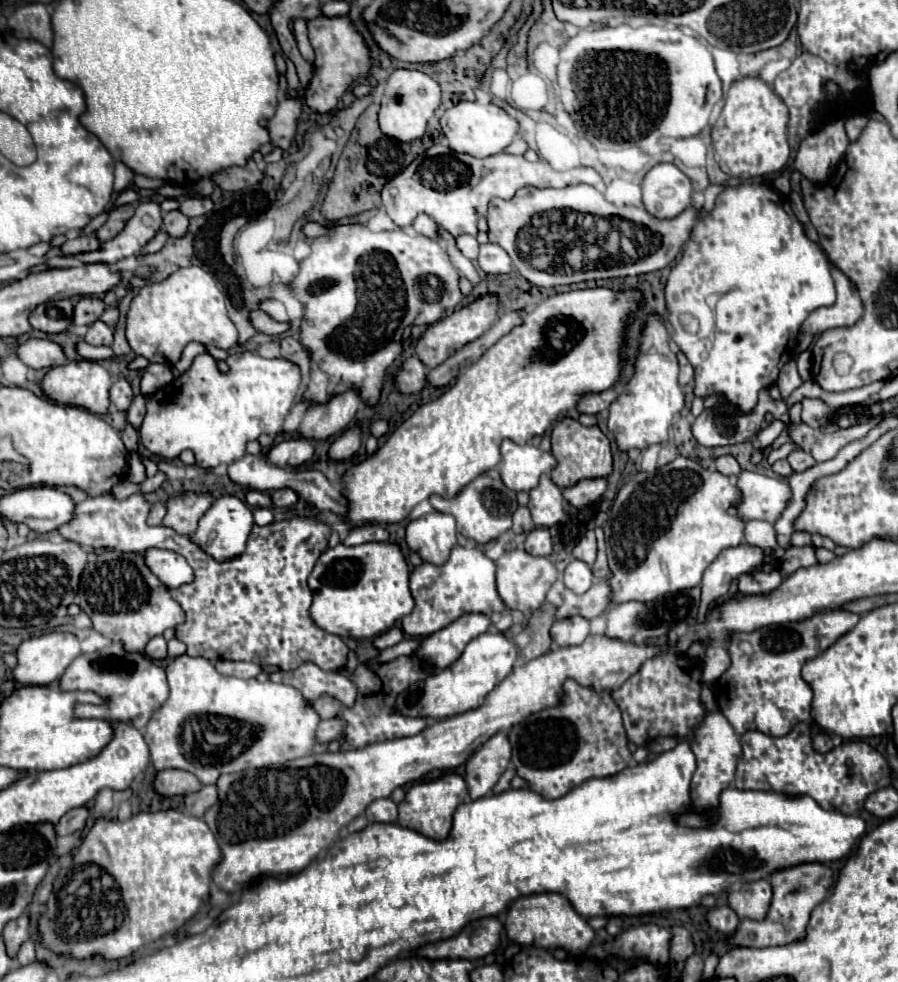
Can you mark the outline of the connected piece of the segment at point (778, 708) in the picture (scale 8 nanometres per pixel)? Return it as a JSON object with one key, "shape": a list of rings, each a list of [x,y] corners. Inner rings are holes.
{"shape":[[[834,609],[816,613],[802,621],[756,629],[752,633],[732,633],[726,647],[732,663],[712,687],[720,703],[720,711],[724,713],[732,729],[738,735],[754,729],[770,737],[784,737],[784,733],[790,733],[800,721],[812,725],[812,691],[804,683],[800,669],[808,659],[814,659],[838,637],[848,633],[858,623],[858,619],[860,617],[854,613]],[[738,641],[748,641],[752,653],[744,653]]]}

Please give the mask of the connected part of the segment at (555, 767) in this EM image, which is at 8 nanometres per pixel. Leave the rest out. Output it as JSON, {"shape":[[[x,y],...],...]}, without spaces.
{"shape":[[[574,679],[564,681],[562,697],[556,707],[542,709],[522,723],[516,723],[508,731],[508,739],[516,773],[544,799],[560,799],[592,777],[616,775],[632,759],[620,709],[610,693],[596,693]]]}

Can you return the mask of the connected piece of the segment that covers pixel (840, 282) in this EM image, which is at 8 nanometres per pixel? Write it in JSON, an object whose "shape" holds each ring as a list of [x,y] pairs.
{"shape":[[[832,265],[832,279],[836,283],[836,301],[828,307],[820,307],[808,315],[808,319],[802,323],[802,329],[797,337],[797,347],[793,358],[808,349],[812,343],[812,337],[816,333],[824,333],[834,327],[852,327],[860,317],[864,315],[864,303],[860,299],[860,293],[856,285],[836,267]]]}

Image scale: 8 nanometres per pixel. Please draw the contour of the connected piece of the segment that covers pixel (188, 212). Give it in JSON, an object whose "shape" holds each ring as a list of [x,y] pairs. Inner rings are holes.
{"shape":[[[188,197],[188,199],[182,199],[180,201],[180,211],[186,215],[186,217],[198,217],[198,215],[204,215],[212,209],[212,201],[210,199],[200,199],[200,197]]]}

